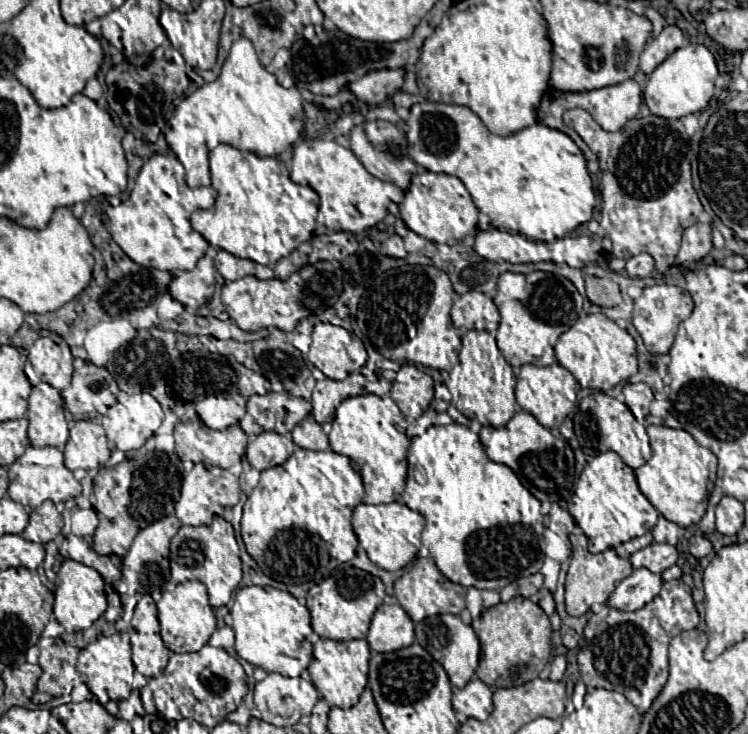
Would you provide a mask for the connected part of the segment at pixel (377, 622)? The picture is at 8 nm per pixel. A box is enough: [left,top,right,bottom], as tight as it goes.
[366,603,414,653]

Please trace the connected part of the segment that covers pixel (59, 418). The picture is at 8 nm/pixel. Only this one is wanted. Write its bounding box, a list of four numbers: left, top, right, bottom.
[28,383,68,449]

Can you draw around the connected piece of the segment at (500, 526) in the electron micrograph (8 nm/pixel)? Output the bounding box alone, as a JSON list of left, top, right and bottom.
[402,423,546,591]

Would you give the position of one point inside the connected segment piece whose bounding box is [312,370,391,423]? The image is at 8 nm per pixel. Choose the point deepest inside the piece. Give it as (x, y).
(328, 394)

